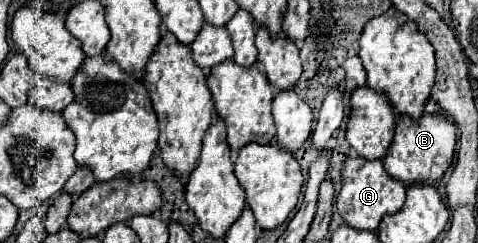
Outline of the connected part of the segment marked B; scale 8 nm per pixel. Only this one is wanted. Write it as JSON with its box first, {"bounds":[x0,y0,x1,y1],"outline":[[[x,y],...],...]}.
{"bounds":[384,114,456,188],"outline":[[[422,114],[422,118],[418,120],[400,116],[396,124],[394,142],[384,158],[384,168],[394,180],[400,180],[406,188],[414,184],[434,184],[444,176],[444,172],[452,164],[454,144],[456,144],[456,128],[444,116]]]}

